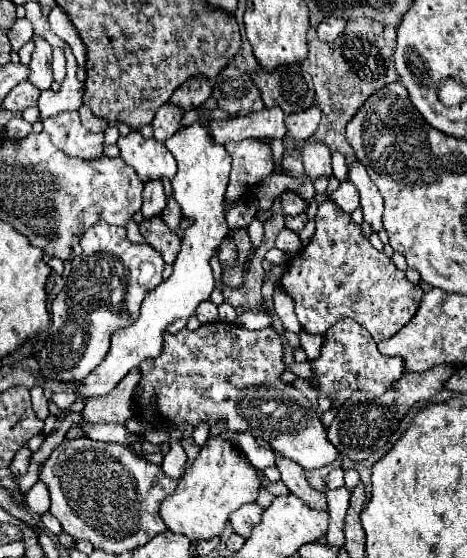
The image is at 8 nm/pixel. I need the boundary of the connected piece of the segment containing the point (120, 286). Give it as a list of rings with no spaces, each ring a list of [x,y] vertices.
[[[95,224],[95,228],[89,228],[83,234],[81,248],[83,248],[83,254],[71,262],[71,274],[67,278],[63,292],[57,294],[57,298],[53,300],[53,306],[51,306],[53,320],[47,330],[49,336],[43,338],[45,344],[39,350],[39,360],[37,360],[41,374],[45,378],[59,380],[59,382],[83,380],[83,376],[87,376],[99,364],[99,360],[103,360],[103,356],[107,354],[113,332],[119,328],[127,328],[129,324],[137,320],[143,298],[147,296],[147,292],[151,292],[151,288],[161,284],[163,280],[161,278],[161,272],[165,266],[163,258],[149,244],[131,244],[127,240],[125,228]]]

